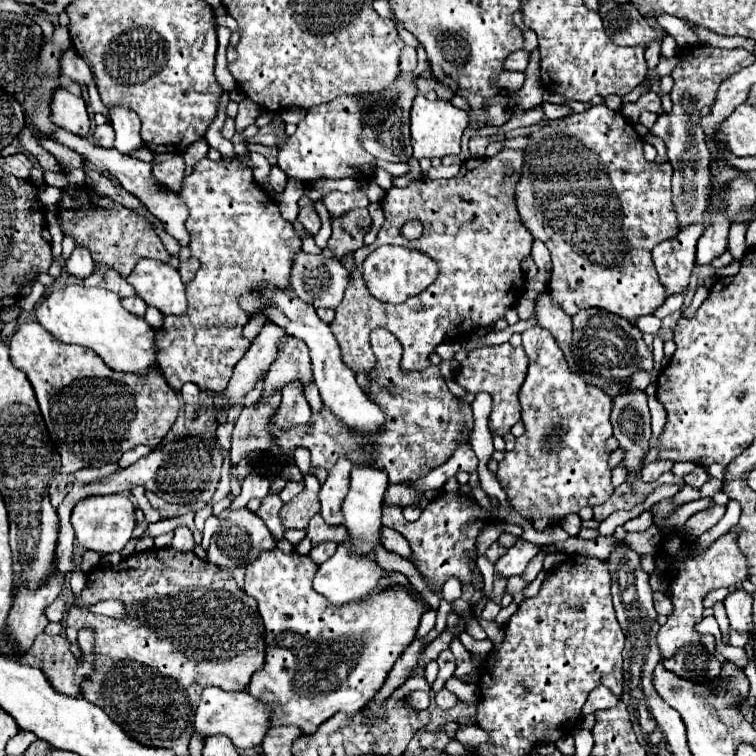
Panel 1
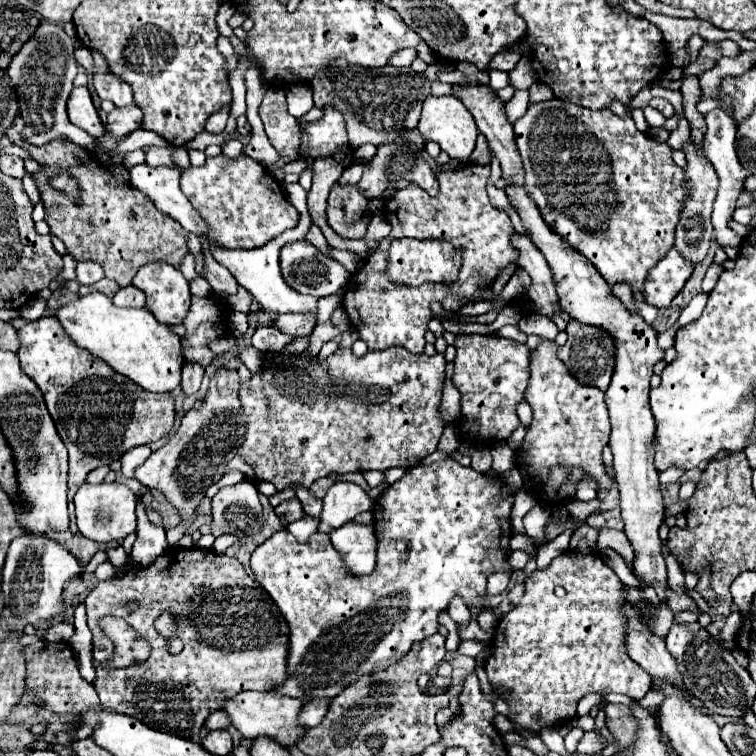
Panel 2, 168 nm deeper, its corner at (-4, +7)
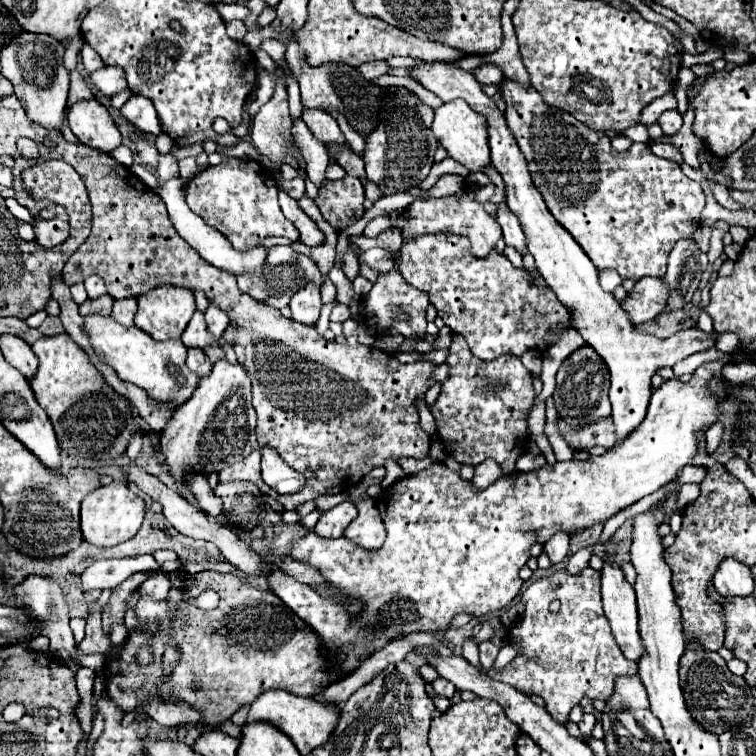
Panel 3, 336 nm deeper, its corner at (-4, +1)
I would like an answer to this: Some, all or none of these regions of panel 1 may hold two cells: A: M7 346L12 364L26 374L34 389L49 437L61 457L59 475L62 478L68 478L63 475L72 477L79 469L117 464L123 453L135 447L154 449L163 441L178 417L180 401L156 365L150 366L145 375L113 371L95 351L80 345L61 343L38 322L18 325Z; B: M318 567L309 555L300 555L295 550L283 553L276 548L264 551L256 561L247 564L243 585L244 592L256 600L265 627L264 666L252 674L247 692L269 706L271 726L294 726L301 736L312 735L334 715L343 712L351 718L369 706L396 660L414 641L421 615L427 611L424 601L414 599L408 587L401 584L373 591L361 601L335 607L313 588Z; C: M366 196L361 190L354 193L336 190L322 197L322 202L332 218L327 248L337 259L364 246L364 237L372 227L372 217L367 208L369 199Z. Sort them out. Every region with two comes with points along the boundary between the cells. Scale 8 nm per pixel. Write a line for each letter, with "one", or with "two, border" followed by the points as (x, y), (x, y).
A: one
B: one
C: two, border (366, 208), (351, 208), (343, 215), (332, 218)

